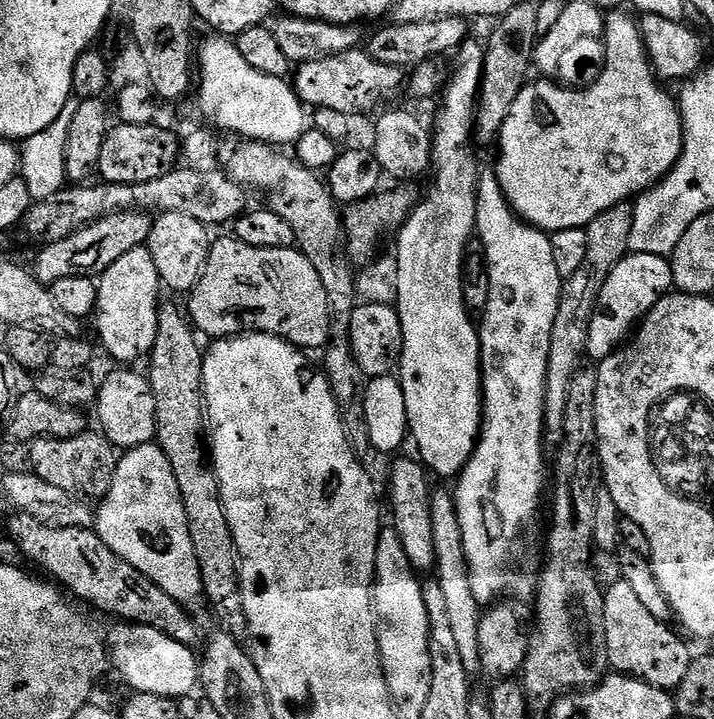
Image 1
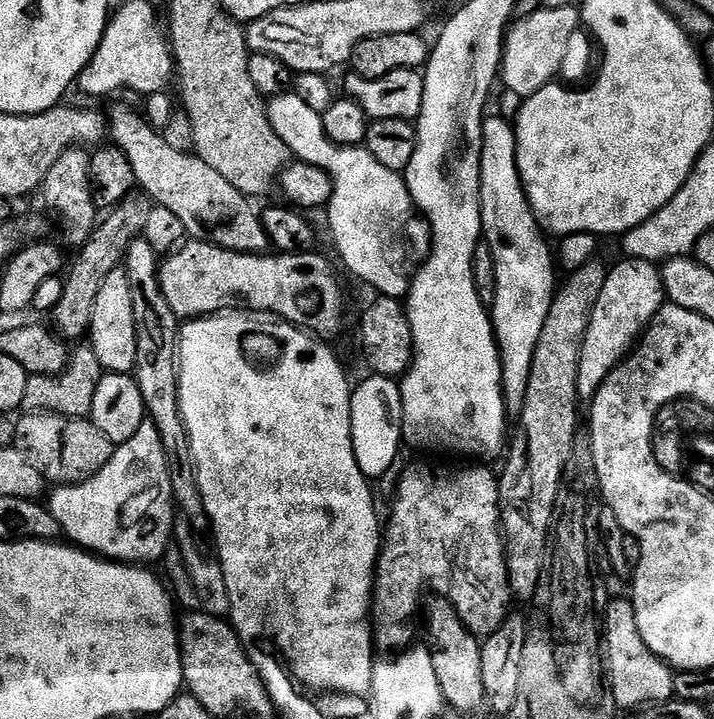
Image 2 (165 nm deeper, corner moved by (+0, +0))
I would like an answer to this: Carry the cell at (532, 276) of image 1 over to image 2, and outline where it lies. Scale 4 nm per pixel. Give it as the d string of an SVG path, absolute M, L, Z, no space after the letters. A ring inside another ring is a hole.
M489 115L482 130L480 227L496 263L496 297L492 304L490 300L490 315L496 344L500 347L504 404L509 413L518 414L526 402L534 346L538 346L542 326L546 326L546 314L550 314L552 298L558 291L558 268L554 263L553 245L552 248L548 245L549 237L532 213L528 195L524 192L518 170L516 129L500 116Z

